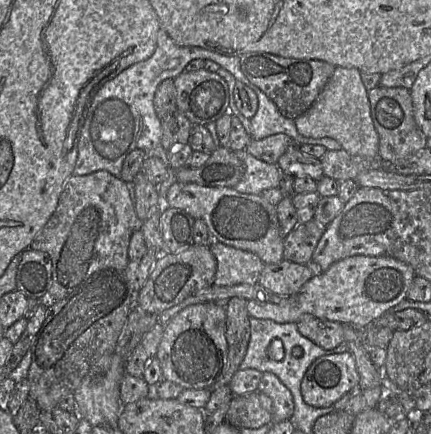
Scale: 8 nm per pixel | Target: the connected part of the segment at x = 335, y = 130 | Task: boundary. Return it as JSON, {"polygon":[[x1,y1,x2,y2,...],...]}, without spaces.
{"polygon":[[335,67,335,71,311,107,294,119,298,132,306,137,330,137,351,155,376,158,379,135,371,117,368,91,357,68]]}

